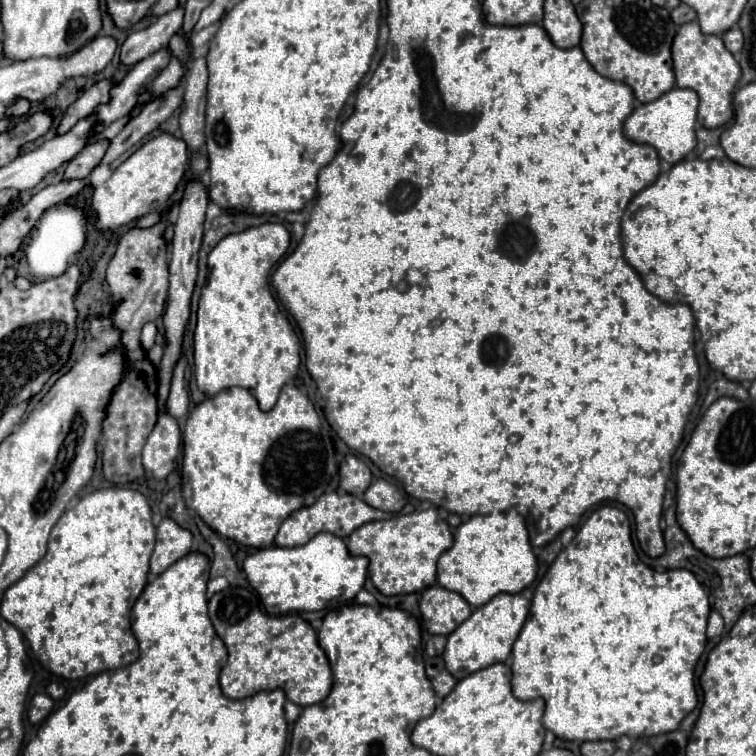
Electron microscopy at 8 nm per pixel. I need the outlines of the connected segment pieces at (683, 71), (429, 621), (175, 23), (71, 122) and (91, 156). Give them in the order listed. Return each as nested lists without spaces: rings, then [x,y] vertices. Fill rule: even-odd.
[[[696,21],[684,23],[672,41],[672,61],[674,61],[676,85],[688,87],[696,91],[700,97],[700,107],[698,107],[700,125],[714,129],[728,123],[732,119],[732,93],[742,71],[732,53],[724,47],[722,39],[716,35],[702,35]]]
[[[440,585],[428,587],[420,599],[422,623],[432,635],[450,635],[472,613],[472,607],[458,593]]]
[[[178,5],[170,13],[160,15],[150,27],[130,33],[130,37],[120,49],[120,61],[124,65],[134,65],[146,59],[148,55],[158,53],[168,45],[170,37],[182,29],[182,23],[184,23],[184,7]]]
[[[102,79],[98,83],[94,83],[90,89],[86,89],[66,111],[64,115],[60,117],[60,123],[58,127],[54,129],[56,135],[66,135],[80,119],[92,115],[92,111],[96,111],[96,107],[100,103],[108,103],[108,95],[110,95],[110,89],[116,85],[116,81],[112,79]]]
[[[98,141],[94,145],[84,147],[84,151],[80,151],[68,163],[68,167],[64,171],[64,181],[68,181],[68,179],[88,179],[90,173],[100,165],[100,159],[104,157],[106,147],[108,147],[108,143],[104,143],[104,141]]]

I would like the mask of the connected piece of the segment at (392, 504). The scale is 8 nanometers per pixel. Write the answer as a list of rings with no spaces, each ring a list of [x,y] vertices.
[[[376,479],[364,493],[364,501],[370,507],[376,507],[380,511],[388,511],[388,513],[400,513],[402,507],[406,505],[406,497],[402,495],[402,491],[384,481],[384,479]]]

